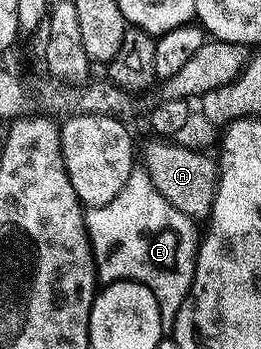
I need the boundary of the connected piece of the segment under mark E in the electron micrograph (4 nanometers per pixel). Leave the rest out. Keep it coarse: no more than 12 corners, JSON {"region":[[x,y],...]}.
{"region":[[146,173],[82,225],[95,276],[150,287],[171,330],[198,233]]}

